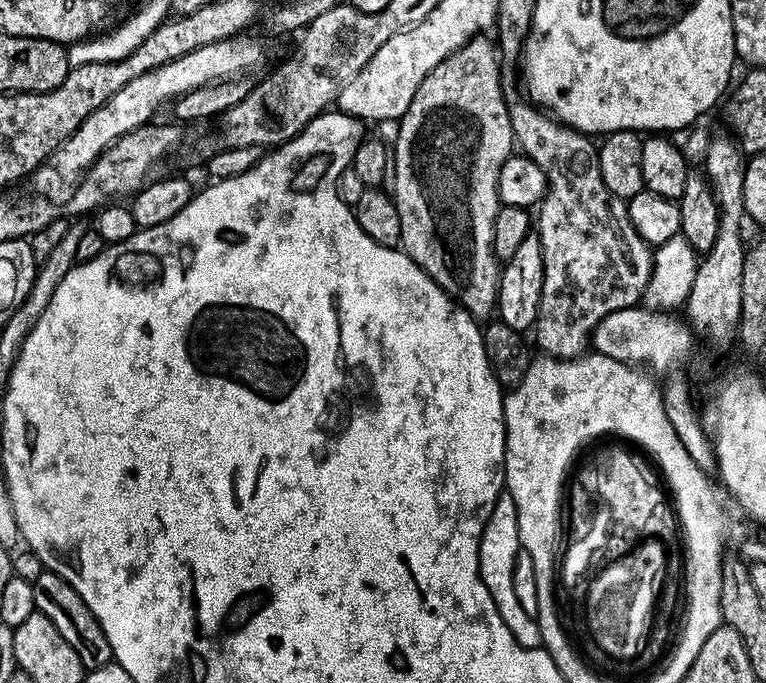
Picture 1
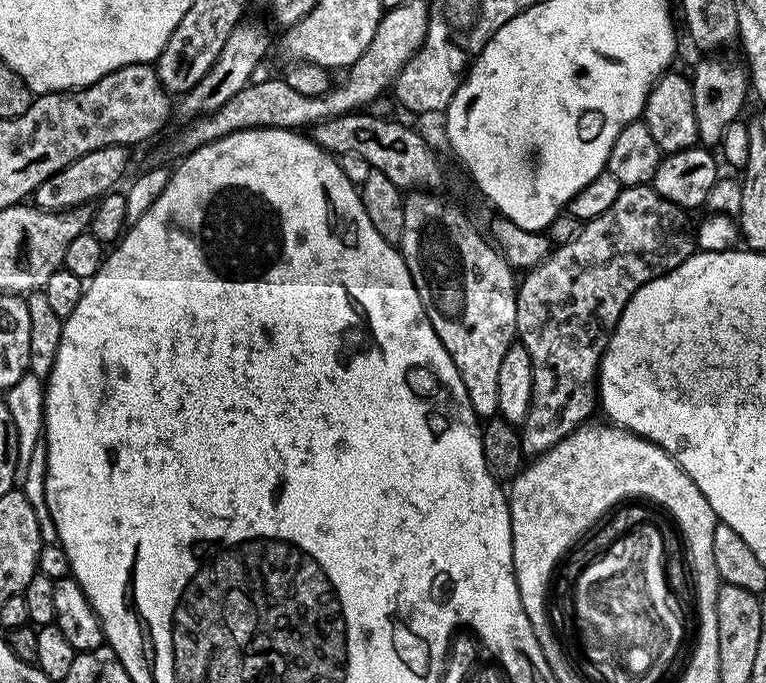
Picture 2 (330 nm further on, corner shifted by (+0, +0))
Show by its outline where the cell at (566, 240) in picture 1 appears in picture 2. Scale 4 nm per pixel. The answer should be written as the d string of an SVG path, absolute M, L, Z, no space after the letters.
M639 184L633 188L621 187L618 198L614 198L614 202L610 205L610 210L606 210L606 214L598 214L598 218L587 221L581 227L580 233L574 238L570 238L570 242L553 247L552 253L537 268L523 273L524 280L522 276L516 289L516 335L518 342L522 346L526 346L526 354L530 354L530 362L534 370L530 410L520 432L520 448L524 451L525 457L535 458L544 452L549 452L554 446L558 446L558 442L562 442L562 438L569 436L575 428L581 427L591 417L588 415L592 410L594 412L597 409L600 363L604 352L608 349L608 339L612 337L612 333L616 331L618 322L622 318L622 310L626 310L630 298L634 298L636 291L642 286L646 286L646 282L664 276L670 270L682 266L682 262L686 262L686 258L694 251L694 228L691 223L688 225L688 216L689 213L685 209L678 207L677 204L666 198L662 198L656 193L655 188L647 184Z

